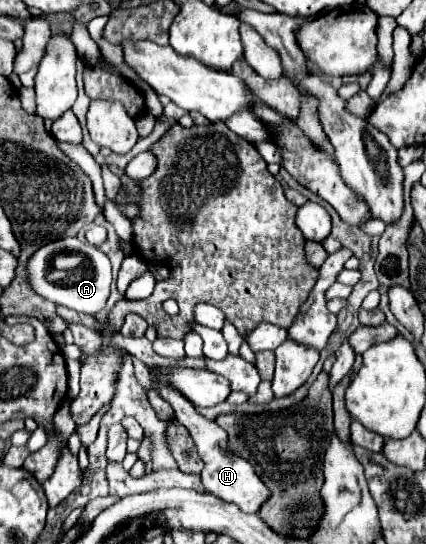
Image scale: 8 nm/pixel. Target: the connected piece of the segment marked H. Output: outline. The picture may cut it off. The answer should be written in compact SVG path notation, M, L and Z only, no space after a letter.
M160 384L158 388L158 394L170 402L170 406L174 408L174 414L176 414L176 420L190 432L194 444L196 444L196 450L198 450L198 456L204 460L204 470L202 470L202 484L206 488L206 492L210 492L212 496L224 500L224 502L232 502L236 504L240 510L244 510L246 514L248 512L258 512L260 506L264 504L264 498L268 498L268 488L262 484L262 480L256 476L254 468L240 456L236 454L230 454L226 450L226 432L212 420L206 420L204 416L200 416L196 412L196 408L192 406L192 402L188 402L188 398L184 398L184 394L180 394L178 390L172 390L172 386L168 384Z

